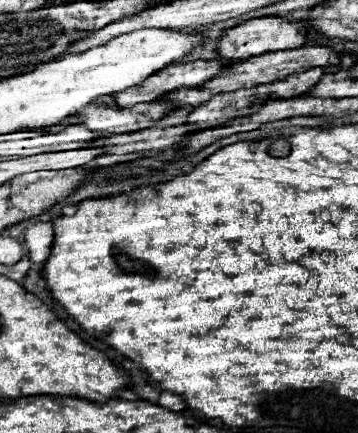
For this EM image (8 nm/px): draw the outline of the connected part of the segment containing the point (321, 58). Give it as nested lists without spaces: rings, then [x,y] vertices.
[[[302,45],[300,49],[292,49],[292,51],[276,51],[276,53],[264,53],[264,55],[256,55],[256,57],[250,57],[246,61],[234,61],[230,63],[220,75],[216,75],[212,81],[208,81],[204,87],[194,87],[194,89],[176,89],[172,93],[168,93],[164,99],[172,101],[176,107],[184,107],[184,105],[200,105],[204,101],[208,101],[212,95],[216,93],[222,93],[222,91],[236,91],[236,89],[242,89],[242,87],[254,87],[254,85],[260,85],[260,83],[270,83],[270,81],[276,81],[276,79],[284,79],[288,77],[290,73],[298,73],[298,71],[308,71],[312,67],[336,67],[340,65],[340,53],[334,51],[332,47],[326,47],[326,45]]]

